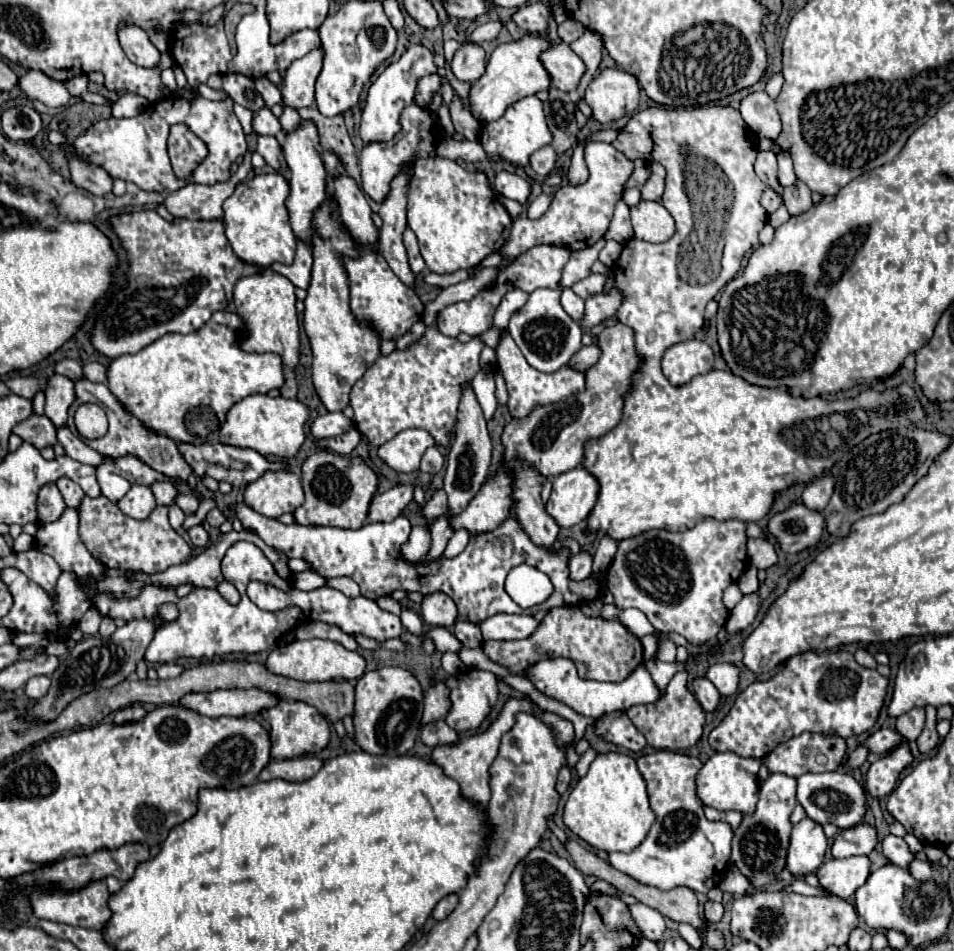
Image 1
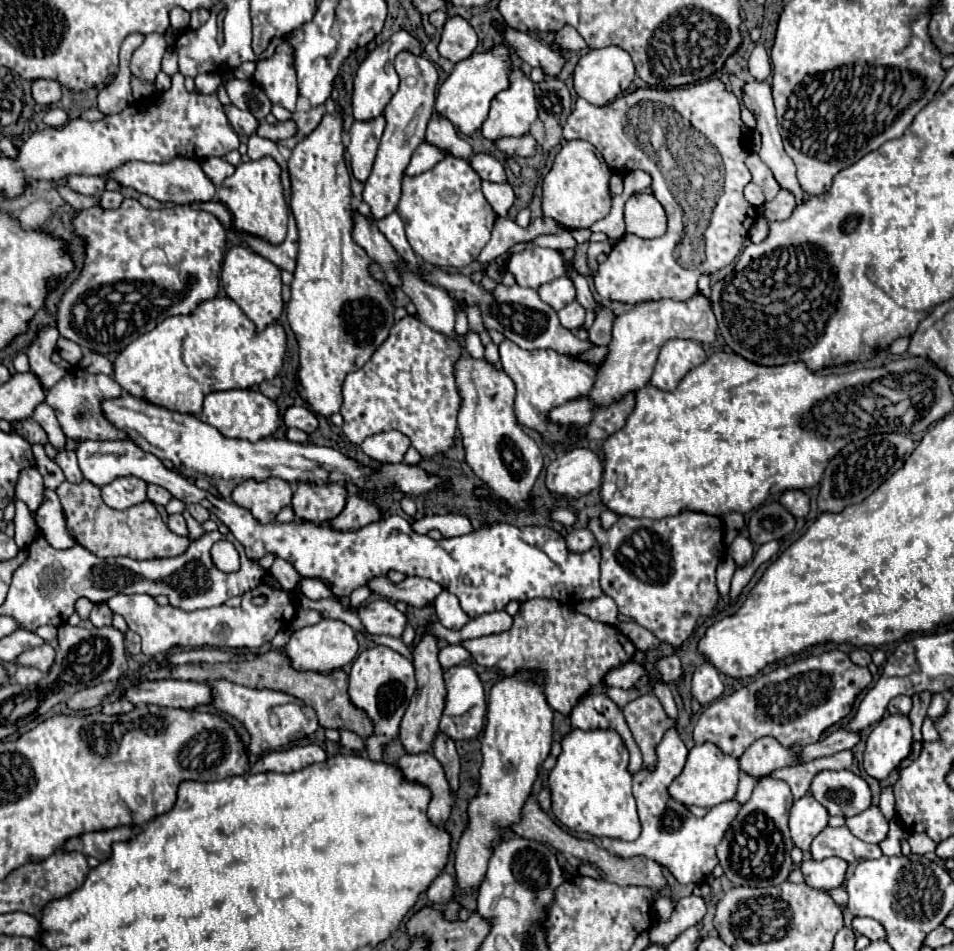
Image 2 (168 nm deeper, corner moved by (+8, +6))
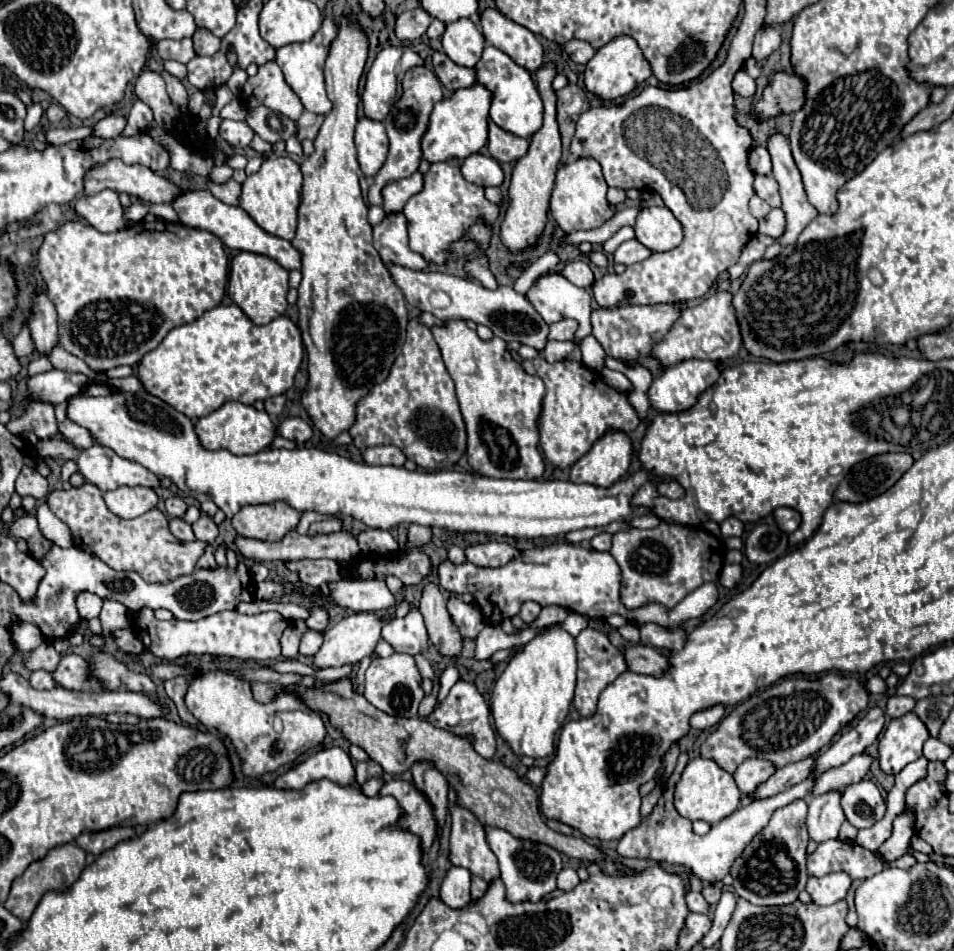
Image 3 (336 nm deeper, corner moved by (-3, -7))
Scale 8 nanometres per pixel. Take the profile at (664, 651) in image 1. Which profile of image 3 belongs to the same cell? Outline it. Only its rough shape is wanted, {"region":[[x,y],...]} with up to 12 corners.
{"region":[[626,622],[618,628],[624,640],[630,644],[640,642],[638,626]]}

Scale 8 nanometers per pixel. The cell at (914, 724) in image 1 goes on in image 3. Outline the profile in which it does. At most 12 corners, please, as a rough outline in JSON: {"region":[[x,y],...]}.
{"region":[[890,696],[886,714],[890,718],[912,712],[914,698]]}

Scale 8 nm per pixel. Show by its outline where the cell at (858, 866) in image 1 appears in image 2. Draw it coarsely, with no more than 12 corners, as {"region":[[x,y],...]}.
{"region":[[839,857],[805,859],[801,871],[813,889],[841,887],[847,863]]}

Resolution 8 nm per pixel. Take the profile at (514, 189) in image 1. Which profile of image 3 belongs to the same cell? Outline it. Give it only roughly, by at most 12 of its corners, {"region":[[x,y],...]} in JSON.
{"region":[[472,154],[460,170],[482,188],[502,186],[504,172],[490,156]]}

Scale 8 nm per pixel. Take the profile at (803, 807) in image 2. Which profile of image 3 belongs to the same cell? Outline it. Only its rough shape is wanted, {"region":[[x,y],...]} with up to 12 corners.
{"region":[[840,792],[808,796],[806,828],[816,844],[838,838]]}

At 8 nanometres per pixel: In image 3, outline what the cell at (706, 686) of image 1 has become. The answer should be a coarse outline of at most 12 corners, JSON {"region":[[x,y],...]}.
{"region":[[652,646],[624,650],[636,674],[662,678],[670,670],[668,656]]}

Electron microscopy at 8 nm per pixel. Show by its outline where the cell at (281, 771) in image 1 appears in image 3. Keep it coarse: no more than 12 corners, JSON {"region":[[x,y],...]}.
{"region":[[326,748],[274,780],[276,788],[304,788],[328,778],[354,782],[354,766],[342,748]]}

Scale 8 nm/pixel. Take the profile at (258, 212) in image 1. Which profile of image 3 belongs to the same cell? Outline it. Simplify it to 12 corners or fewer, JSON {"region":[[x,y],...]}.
{"region":[[270,156],[242,184],[240,206],[292,240],[300,166]]}

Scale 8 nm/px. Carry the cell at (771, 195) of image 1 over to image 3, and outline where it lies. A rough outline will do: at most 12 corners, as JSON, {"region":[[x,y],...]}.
{"region":[[758,196],[750,200],[750,212],[756,218],[764,218],[770,208]]}

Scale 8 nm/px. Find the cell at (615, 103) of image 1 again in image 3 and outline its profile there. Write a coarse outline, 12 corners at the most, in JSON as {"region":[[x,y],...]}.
{"region":[[620,36],[586,64],[600,100],[632,94],[652,76],[638,44]]}

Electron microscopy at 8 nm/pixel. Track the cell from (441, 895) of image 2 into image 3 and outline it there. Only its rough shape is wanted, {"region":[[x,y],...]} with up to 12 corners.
{"region":[[452,866],[440,900],[462,910],[470,904],[470,872]]}

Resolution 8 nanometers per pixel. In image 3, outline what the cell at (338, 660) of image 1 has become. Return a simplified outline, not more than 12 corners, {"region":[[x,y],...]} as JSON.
{"region":[[352,614],[324,632],[314,668],[358,664],[384,620]]}

